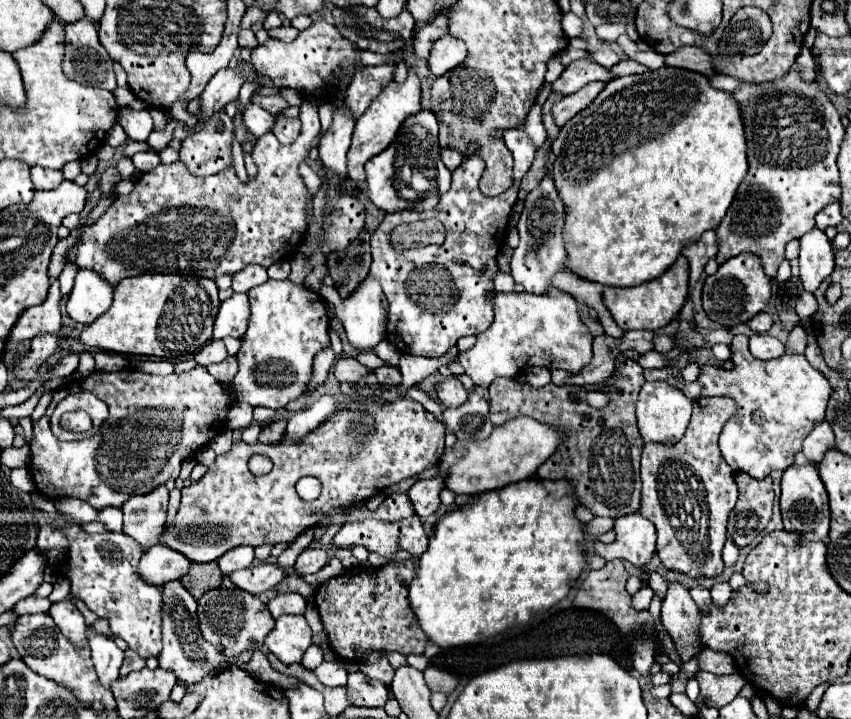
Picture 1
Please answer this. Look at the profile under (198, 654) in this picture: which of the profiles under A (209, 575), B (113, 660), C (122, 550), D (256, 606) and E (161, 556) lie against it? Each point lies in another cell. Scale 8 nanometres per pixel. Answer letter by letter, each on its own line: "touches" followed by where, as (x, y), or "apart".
A: touches (187, 591)
B: apart
C: touches (161, 621)
D: touches (203, 636)
E: touches (171, 581)

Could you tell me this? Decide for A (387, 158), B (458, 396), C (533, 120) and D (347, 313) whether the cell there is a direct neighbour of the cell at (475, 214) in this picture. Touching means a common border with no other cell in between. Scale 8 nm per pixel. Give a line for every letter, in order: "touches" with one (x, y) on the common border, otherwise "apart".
A: touches (398, 211)
B: apart
C: touches (528, 137)
D: touches (387, 301)

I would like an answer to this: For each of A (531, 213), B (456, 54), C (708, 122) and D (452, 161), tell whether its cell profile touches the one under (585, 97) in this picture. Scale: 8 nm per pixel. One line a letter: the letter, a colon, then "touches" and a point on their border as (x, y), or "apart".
A: apart
B: apart
C: touches (583, 108)
D: apart

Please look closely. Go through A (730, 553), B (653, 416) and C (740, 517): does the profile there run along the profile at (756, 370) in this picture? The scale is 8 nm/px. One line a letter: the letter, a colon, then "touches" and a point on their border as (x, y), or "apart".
A: apart
B: touches (672, 386)
C: touches (751, 476)

